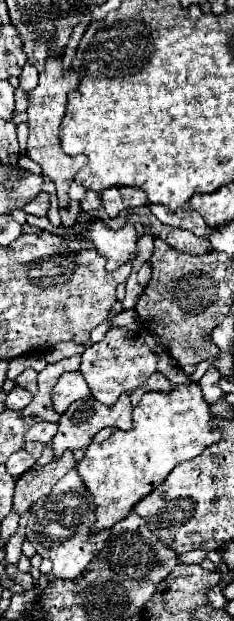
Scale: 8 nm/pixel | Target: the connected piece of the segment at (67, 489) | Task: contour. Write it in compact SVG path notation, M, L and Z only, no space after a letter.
M69 470L45 496L43 500L31 506L31 516L27 522L27 540L37 548L37 554L53 562L53 576L59 580L75 580L79 578L93 556L103 548L109 530L91 534L91 526L95 522L95 504L91 494L85 490L77 470Z

